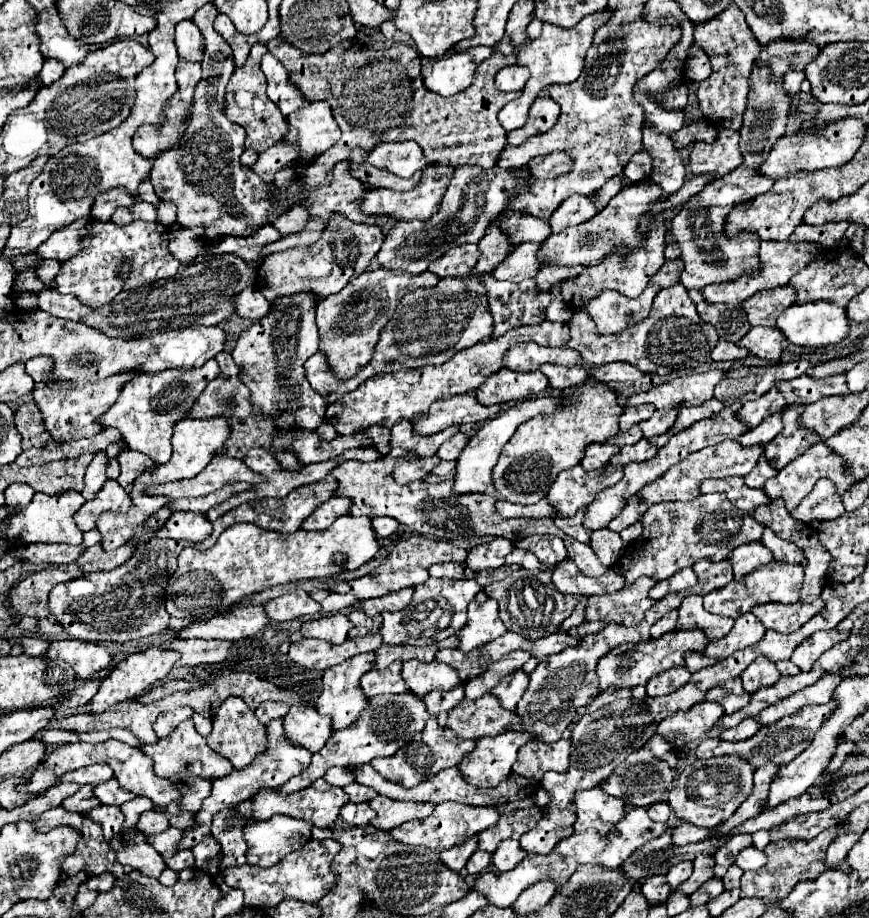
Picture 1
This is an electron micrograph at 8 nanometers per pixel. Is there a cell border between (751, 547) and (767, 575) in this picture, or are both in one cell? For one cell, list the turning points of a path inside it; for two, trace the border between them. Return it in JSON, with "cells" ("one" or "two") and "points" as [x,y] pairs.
{"cells":"two","points":[[734,579],[740,579],[746,574],[759,569],[760,566],[768,565],[774,560]]}

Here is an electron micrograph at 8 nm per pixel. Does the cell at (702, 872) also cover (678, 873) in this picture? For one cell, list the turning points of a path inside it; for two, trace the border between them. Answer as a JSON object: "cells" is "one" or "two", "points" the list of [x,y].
{"cells":"two","points":[[671,889],[676,889],[678,888],[678,886],[683,885],[685,881],[688,881],[688,878],[692,875],[693,872],[693,862]]}

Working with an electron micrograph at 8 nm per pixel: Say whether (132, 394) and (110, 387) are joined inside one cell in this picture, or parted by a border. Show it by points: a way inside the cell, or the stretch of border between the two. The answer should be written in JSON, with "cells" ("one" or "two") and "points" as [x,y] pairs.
{"cells":"two","points":[[107,427],[99,423],[100,416],[112,407],[112,404],[118,399],[122,388],[132,378],[139,376],[139,373]]}

